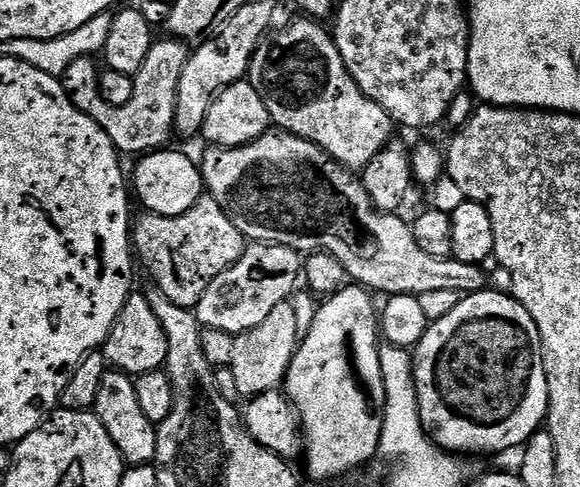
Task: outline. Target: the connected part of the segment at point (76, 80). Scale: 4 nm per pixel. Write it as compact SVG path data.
M180 40L168 41L154 41L147 63L149 82L138 81L135 96L131 96L131 100L127 100L127 104L122 106L107 104L107 100L103 100L99 85L99 66L93 63L96 61L92 57L75 60L75 64L71 64L71 68L67 68L63 76L67 96L84 114L89 114L99 123L122 155L144 156L168 147L169 137L174 137L179 80L183 76L183 68L189 63L191 50Z

